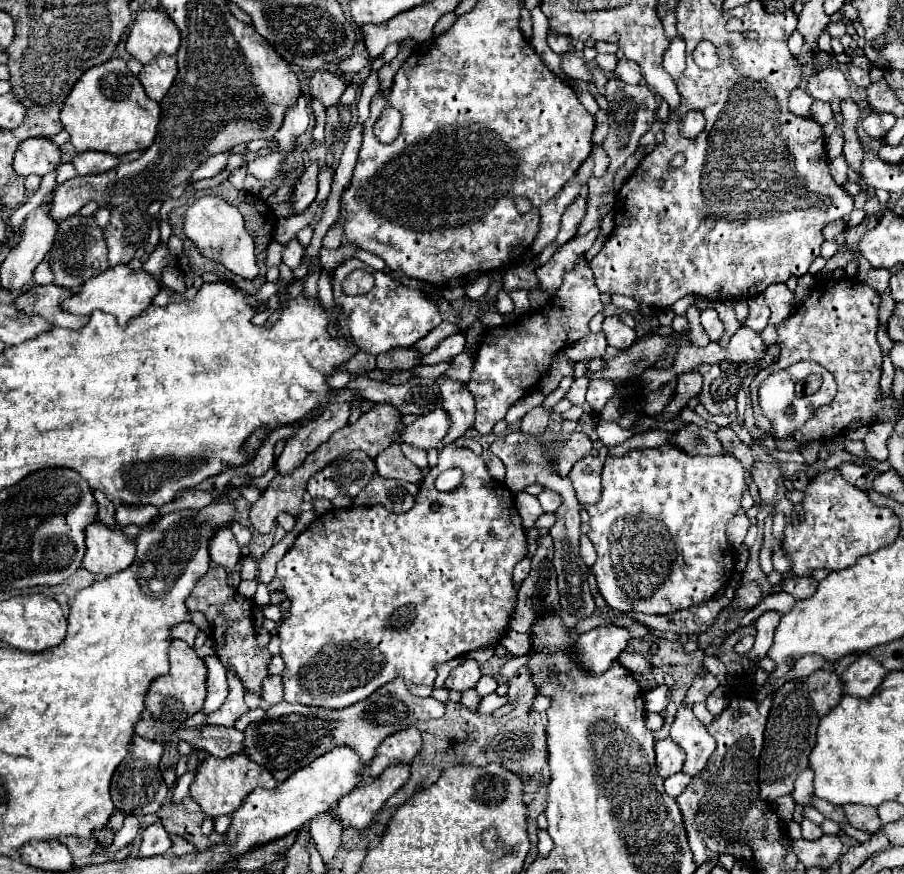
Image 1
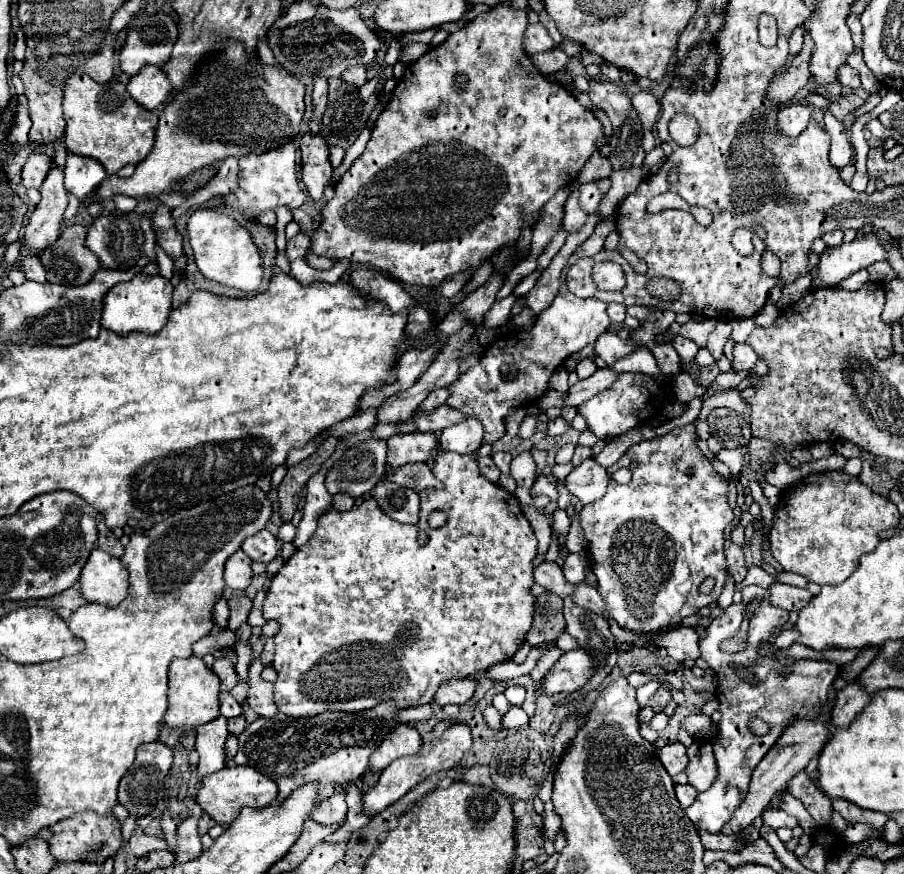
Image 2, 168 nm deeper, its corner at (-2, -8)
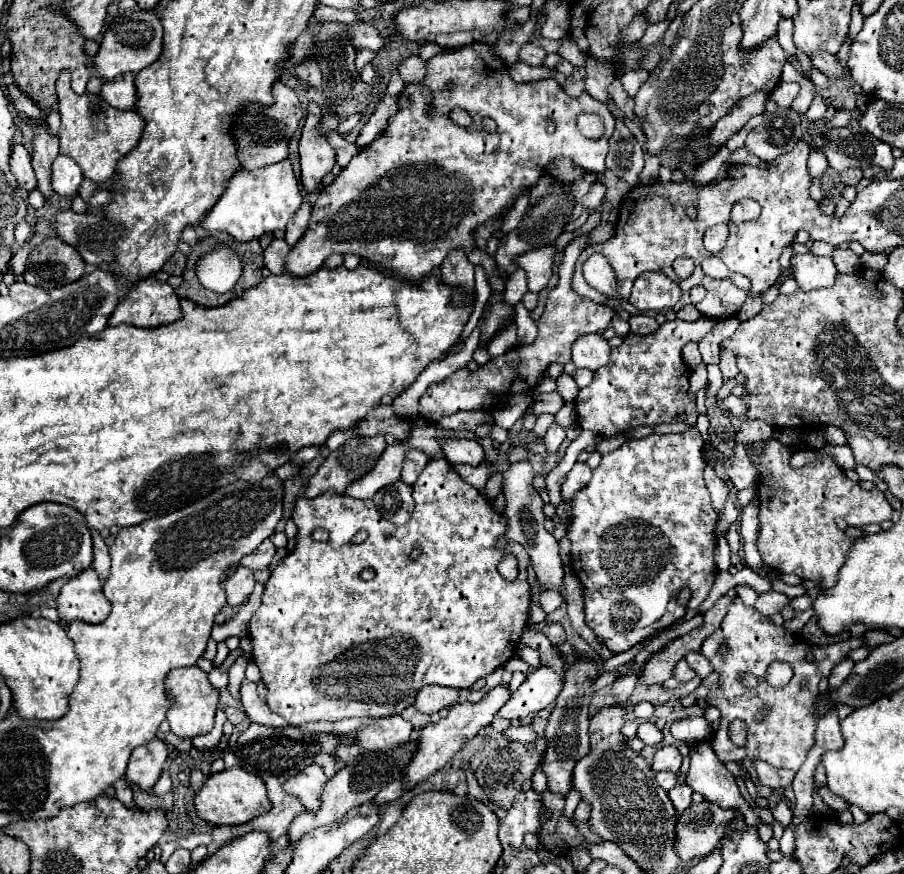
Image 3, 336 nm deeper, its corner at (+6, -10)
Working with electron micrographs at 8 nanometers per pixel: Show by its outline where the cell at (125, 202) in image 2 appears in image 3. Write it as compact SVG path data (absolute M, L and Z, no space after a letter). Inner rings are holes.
M62 72L56 82L58 108L62 116L60 126L60 154L70 156L82 170L82 174L94 182L106 182L114 176L116 162L126 156L142 136L144 120L134 112L120 112L106 104L96 94L76 94L70 88L70 72Z

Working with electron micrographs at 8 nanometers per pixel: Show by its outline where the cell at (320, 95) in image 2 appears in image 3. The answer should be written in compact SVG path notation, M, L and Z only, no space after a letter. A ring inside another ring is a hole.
M304 60L304 64L296 64L296 76L306 82L310 88L318 88L322 84L322 74L320 68L314 60Z

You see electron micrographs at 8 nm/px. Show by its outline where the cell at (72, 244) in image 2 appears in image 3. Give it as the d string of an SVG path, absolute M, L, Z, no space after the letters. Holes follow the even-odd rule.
M46 238L30 250L28 266L22 276L26 284L50 290L76 282L84 272L86 264L80 260L76 248L60 242L58 238Z

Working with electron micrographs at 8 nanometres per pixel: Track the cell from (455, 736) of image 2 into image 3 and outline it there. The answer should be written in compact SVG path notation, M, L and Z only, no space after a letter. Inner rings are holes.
M502 682L500 686L488 690L478 702L458 702L454 704L448 712L446 718L442 718L440 722L436 724L428 724L422 734L420 734L420 746L418 746L418 752L416 756L412 758L412 762L408 764L404 776L408 780L410 786L416 786L418 782L426 780L430 774L434 774L436 770L444 768L448 764L448 760L464 746L466 740L474 738L482 728L490 726L492 720L494 720L494 714L508 702L510 698L510 690L508 690L508 682Z

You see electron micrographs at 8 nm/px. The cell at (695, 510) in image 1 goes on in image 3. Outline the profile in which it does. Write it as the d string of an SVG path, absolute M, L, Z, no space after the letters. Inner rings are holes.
M696 428L682 434L650 434L642 440L626 440L618 450L604 454L590 482L570 500L572 522L568 524L566 538L572 542L572 572L584 586L586 626L614 654L626 652L678 622L686 610L696 610L714 584L718 570L712 552L716 546L714 528L718 514L712 508L702 478L704 468L704 440ZM682 588L692 590L686 606L676 602Z

